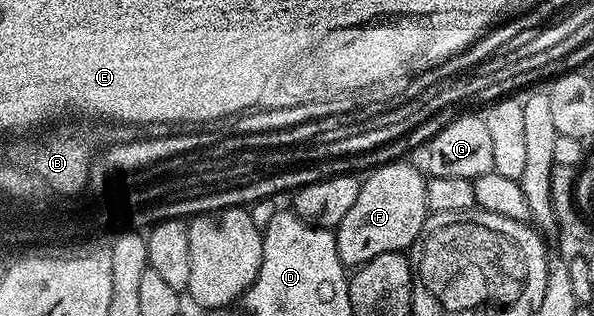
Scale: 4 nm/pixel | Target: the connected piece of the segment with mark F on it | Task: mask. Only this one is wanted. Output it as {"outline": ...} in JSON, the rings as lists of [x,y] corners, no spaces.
{"outline":[[[407,161],[386,163],[374,168],[362,180],[361,190],[357,193],[357,201],[353,201],[349,213],[345,213],[345,217],[341,217],[338,227],[334,228],[337,253],[341,257],[344,267],[354,269],[365,261],[373,261],[373,257],[381,257],[381,253],[406,252],[415,244],[415,238],[421,233],[429,214],[427,179],[424,172],[418,166],[416,167],[410,167]]]}

